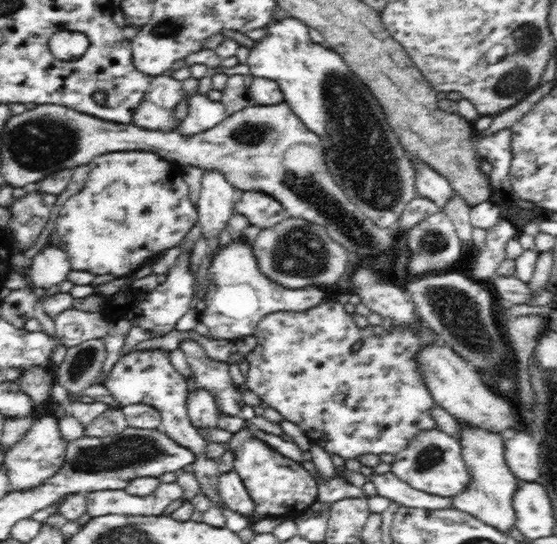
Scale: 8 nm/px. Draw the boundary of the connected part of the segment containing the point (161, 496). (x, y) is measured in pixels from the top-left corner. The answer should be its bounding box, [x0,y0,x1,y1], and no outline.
[86,482,183,519]

